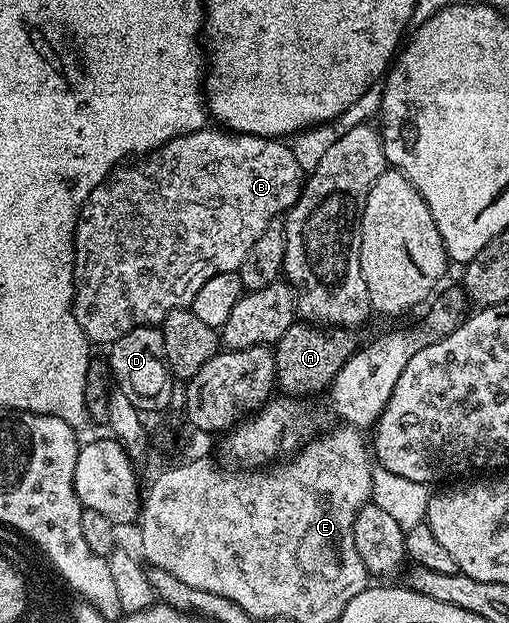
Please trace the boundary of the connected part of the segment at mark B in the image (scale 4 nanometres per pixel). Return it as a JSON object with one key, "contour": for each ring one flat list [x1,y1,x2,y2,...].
{"contour":[[205,126,199,128,197,132,191,132,185,136,174,138,170,142,166,142,162,147,156,149,155,152,149,152,143,158,133,159,131,162,125,162,109,172,107,178,101,182,96,189,86,198,86,202,80,208,80,217,76,219,76,265,74,266,74,282,76,283,76,293,72,299,72,309,78,318,78,326,82,326,82,330,86,334,86,338,93,345,104,344,103,346,110,346,118,338,122,338,122,334,130,334,130,330,134,330,143,324,150,324,153,326,163,325,165,318,171,312,179,308,191,309,192,303,196,300,198,290,202,290,202,286,206,286,206,282,210,282,210,278,214,278,220,272,235,273,242,266,242,258,246,258,246,254,250,254,250,246,254,246,254,242,258,242,258,238,262,238,262,234,270,226,270,222,274,222,277,218,283,217,289,208,293,208,300,197,300,190,304,186,306,179,305,169,300,169,300,160,287,148,285,141,280,138,273,138,270,136,250,136,247,134,237,134,227,130,217,130,212,126]]}

